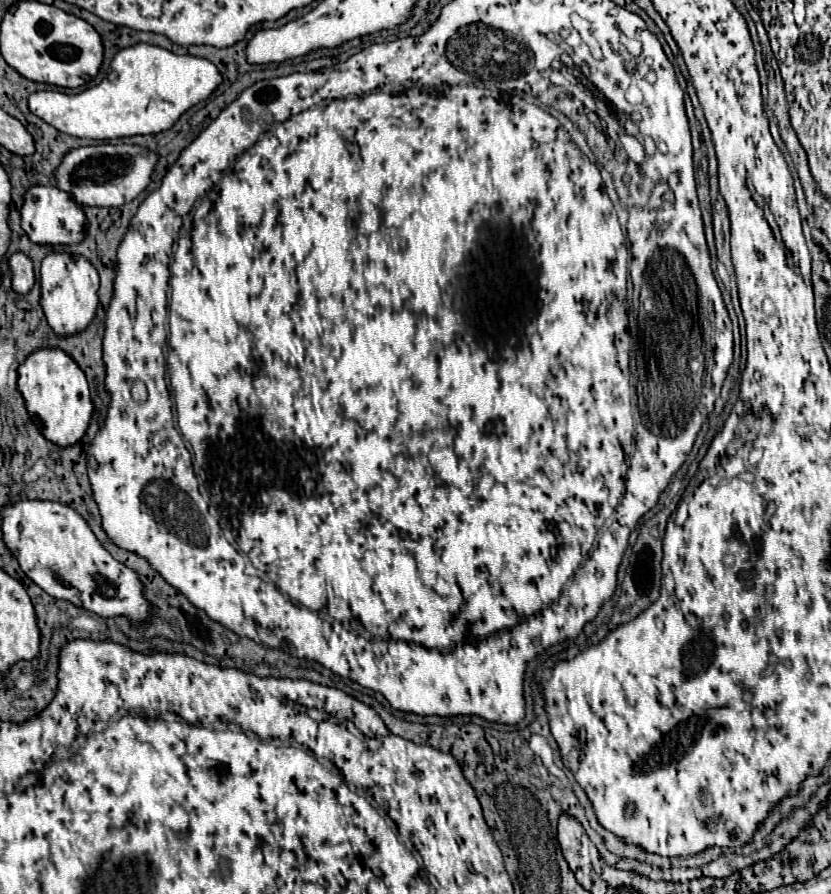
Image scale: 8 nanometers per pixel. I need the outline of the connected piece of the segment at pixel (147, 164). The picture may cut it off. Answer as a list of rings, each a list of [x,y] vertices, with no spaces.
[[[97,144],[71,150],[57,168],[57,186],[71,192],[81,206],[123,206],[135,200],[151,182],[159,154],[135,144]]]

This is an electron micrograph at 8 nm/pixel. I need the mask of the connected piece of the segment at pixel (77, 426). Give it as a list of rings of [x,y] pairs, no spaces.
[[[41,348],[19,366],[19,392],[25,398],[27,410],[39,416],[41,432],[57,446],[77,444],[93,416],[93,400],[89,382],[77,362],[59,348]]]

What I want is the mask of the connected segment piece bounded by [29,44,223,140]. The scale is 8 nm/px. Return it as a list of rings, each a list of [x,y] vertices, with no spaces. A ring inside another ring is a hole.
[[[135,44],[115,54],[99,86],[73,96],[59,90],[33,92],[29,96],[29,108],[35,116],[69,136],[113,140],[169,130],[185,110],[207,100],[221,82],[221,72],[205,58],[179,56],[153,44]]]

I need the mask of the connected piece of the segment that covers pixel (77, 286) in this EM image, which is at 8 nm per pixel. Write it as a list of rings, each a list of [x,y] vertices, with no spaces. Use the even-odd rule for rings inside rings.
[[[51,252],[41,262],[41,306],[45,310],[49,326],[59,336],[69,336],[85,330],[95,318],[99,306],[99,272],[87,258],[71,256],[67,252]]]

